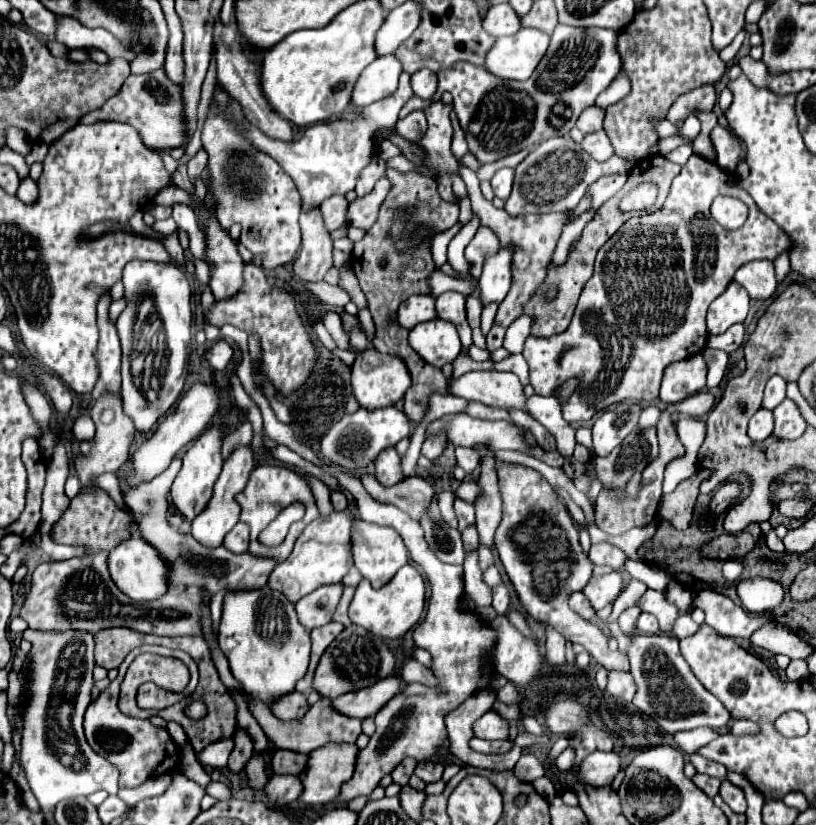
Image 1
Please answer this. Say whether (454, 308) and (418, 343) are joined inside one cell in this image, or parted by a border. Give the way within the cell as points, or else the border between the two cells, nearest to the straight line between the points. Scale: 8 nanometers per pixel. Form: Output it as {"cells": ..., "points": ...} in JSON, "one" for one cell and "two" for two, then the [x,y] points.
{"cells":"two","points":[[437,318],[453,323],[453,326],[456,328],[456,331],[460,336],[460,341],[462,342],[464,351]]}

